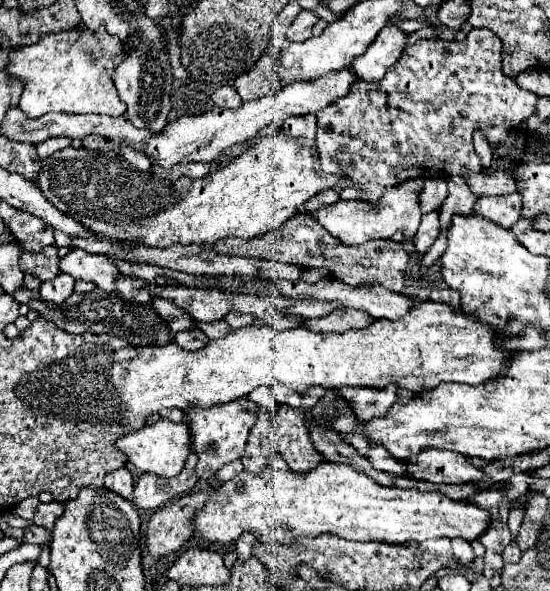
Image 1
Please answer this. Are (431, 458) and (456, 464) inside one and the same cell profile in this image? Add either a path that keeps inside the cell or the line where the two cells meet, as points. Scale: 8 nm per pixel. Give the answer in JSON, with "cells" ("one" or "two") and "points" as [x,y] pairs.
{"cells":"one","points":[[444,458]]}

